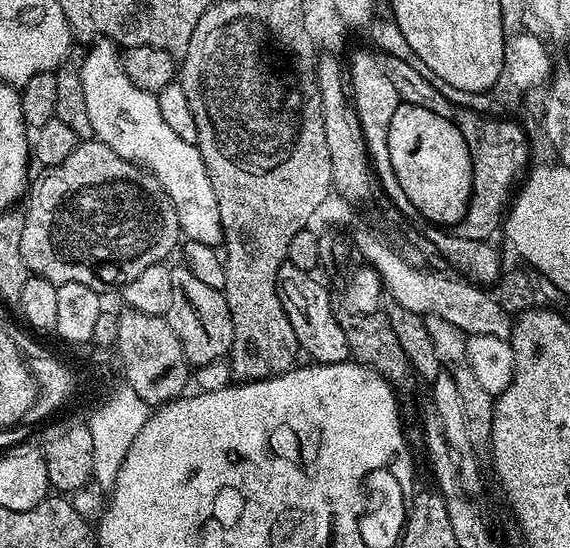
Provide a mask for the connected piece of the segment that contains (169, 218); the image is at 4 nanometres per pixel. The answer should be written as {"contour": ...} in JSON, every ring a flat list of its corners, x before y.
{"contour":[[97,139,83,140,72,151,72,155,68,155,68,159,64,159,64,163,56,163,43,168,41,172,42,174,39,177,37,174,33,178,32,184,29,186,28,200,24,205,26,215,24,219,24,235,20,235,20,255,24,255,26,268,33,276,48,279,57,286,64,283,84,283,84,287,92,287,99,291,114,288,117,290,119,287,125,287,132,279,136,279,136,275,140,275,140,271,146,270,147,267,163,264,167,260,166,256,174,248,174,252,179,248,182,228,178,222,176,207,169,195,164,191,162,184,155,179,154,174,149,169,141,165,133,165,128,159,116,155,116,151,112,151,112,147,108,147,103,141]]}

